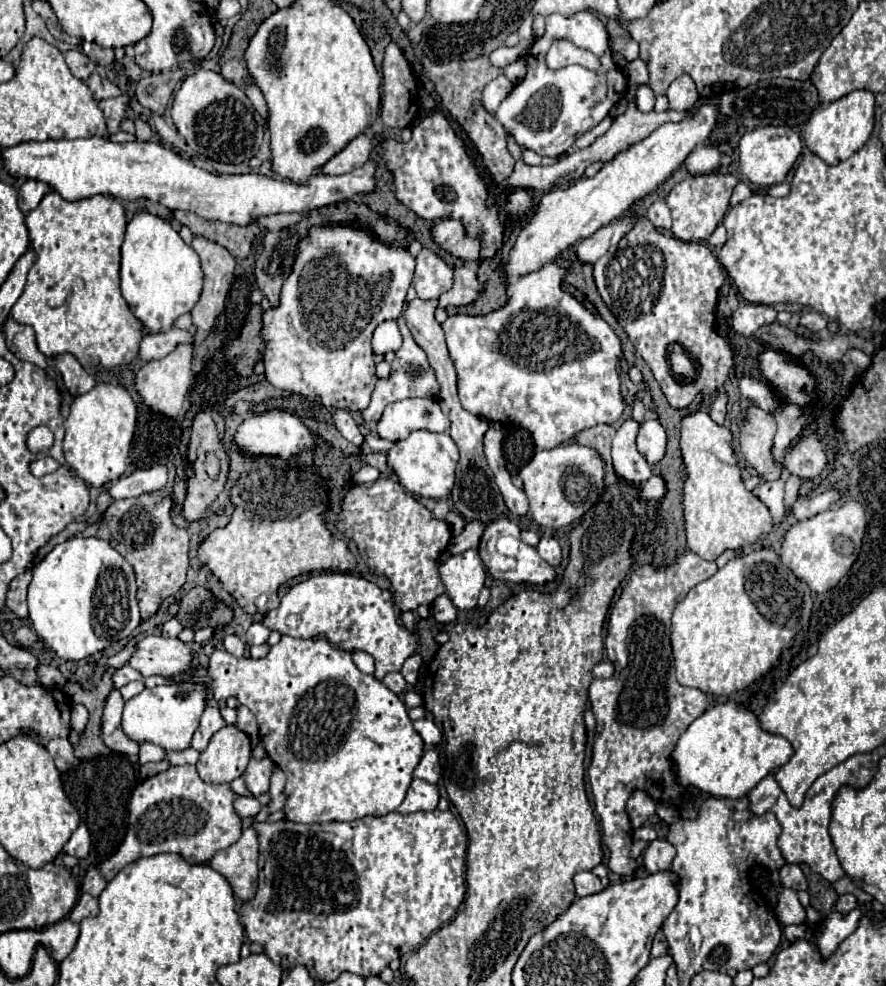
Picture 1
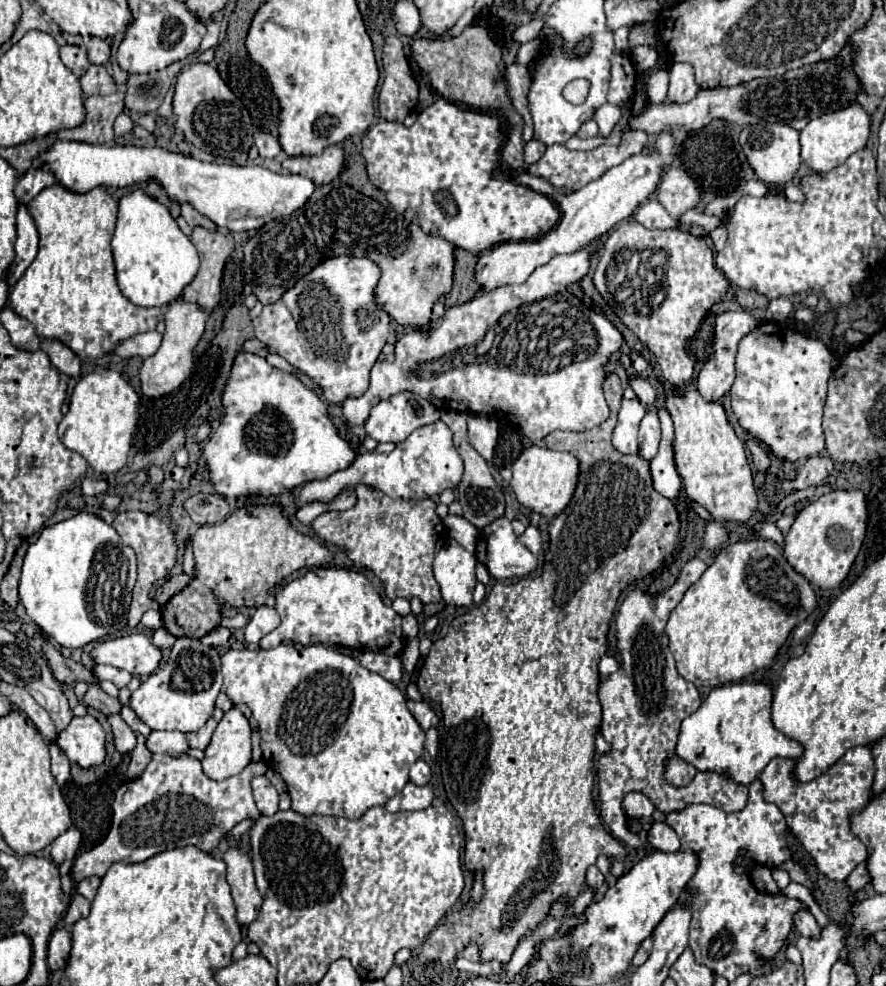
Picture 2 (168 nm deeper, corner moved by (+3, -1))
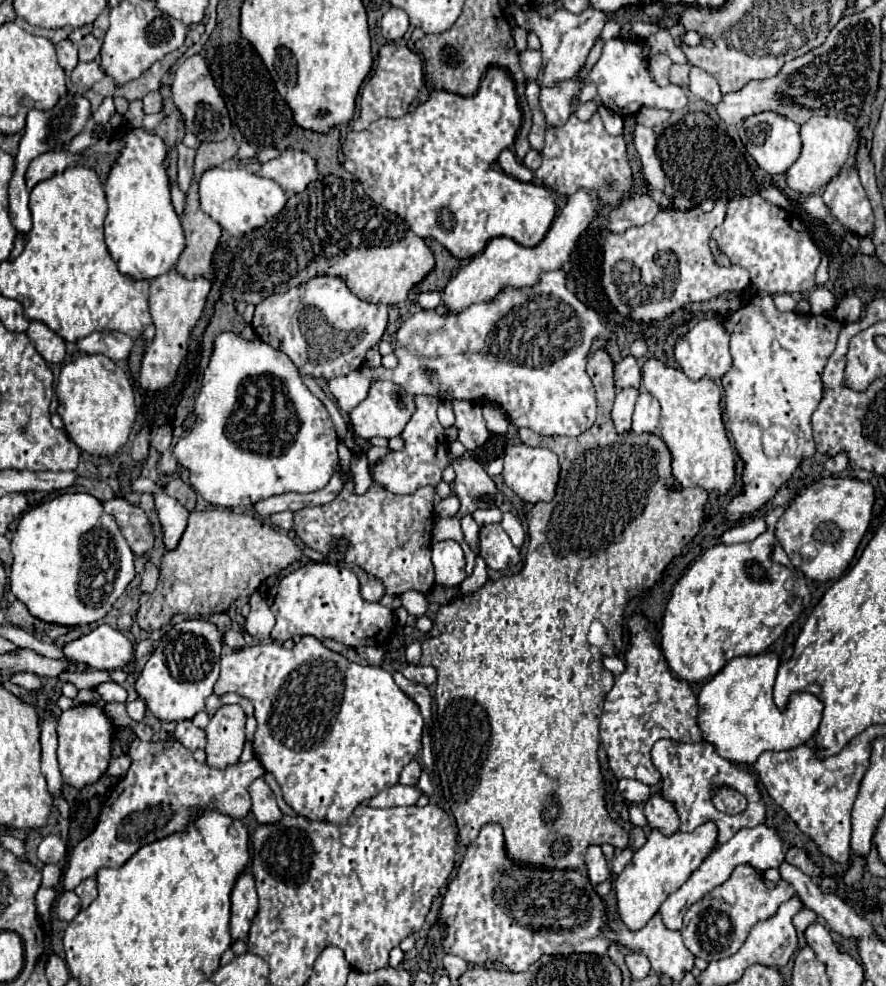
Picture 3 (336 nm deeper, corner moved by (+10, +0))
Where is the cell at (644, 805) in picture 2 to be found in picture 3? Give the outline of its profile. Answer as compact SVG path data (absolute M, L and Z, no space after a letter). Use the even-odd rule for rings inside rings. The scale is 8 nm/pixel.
M620 779L618 791L626 803L636 803L636 805L646 803L650 797L650 785L636 781L636 779Z

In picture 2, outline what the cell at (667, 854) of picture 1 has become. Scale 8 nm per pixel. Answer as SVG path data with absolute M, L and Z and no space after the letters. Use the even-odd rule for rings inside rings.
M655 822L651 826L651 830L647 834L647 842L651 844L653 850L665 852L665 854L671 854L671 852L679 850L679 838L677 838L677 834L667 824L661 824L661 822Z

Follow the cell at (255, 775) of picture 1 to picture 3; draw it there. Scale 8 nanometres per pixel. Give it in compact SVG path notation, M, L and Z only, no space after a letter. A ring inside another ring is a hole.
M262 777L250 785L250 797L252 797L252 813L256 815L258 823L270 825L282 819L282 811L276 803L276 797Z

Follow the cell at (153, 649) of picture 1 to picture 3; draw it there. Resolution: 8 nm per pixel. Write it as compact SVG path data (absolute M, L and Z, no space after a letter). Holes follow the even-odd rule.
M106 623L62 647L66 657L102 671L124 669L132 659L132 651L130 639Z

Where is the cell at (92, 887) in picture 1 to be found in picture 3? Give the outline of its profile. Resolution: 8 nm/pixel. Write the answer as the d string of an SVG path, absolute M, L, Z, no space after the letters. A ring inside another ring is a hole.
M86 879L82 881L78 887L76 887L76 895L80 897L80 903L82 903L82 909L86 909L98 895L96 891L96 879Z

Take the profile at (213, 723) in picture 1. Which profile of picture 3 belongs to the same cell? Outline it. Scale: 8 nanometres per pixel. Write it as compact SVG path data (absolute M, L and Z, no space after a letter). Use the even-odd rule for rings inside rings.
M191 720L179 722L175 728L174 736L190 751L206 747L206 733L202 729L198 729Z

